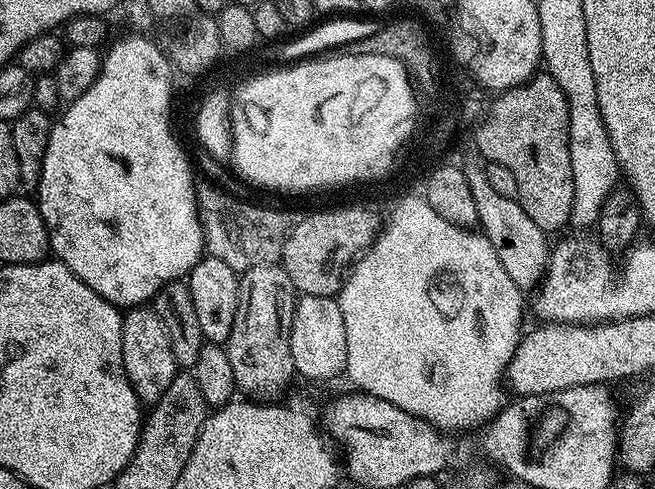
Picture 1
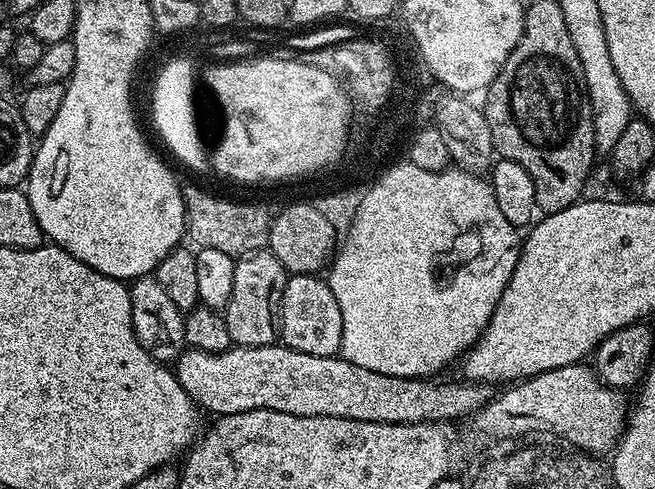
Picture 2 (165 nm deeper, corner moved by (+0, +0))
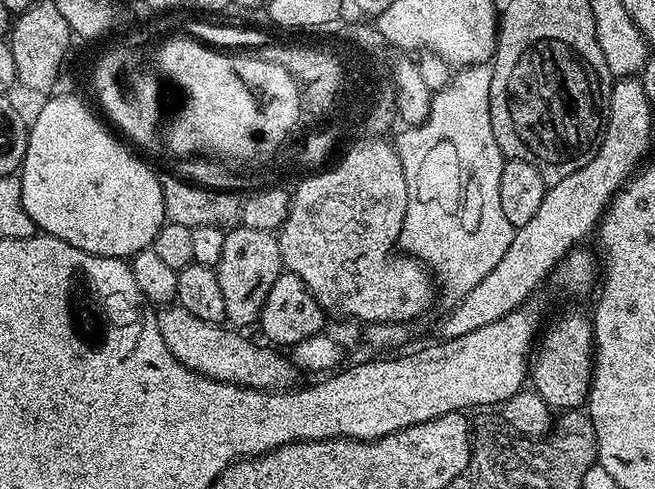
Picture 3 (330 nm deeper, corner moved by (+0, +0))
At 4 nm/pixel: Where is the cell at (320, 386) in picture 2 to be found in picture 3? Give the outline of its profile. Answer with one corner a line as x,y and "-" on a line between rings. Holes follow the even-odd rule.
179,302
161,307
156,312
156,321
162,342
166,342
166,350
170,350
170,354
174,354
174,358
178,358
178,362
191,372
243,388
258,388
261,392
288,390
297,383
298,369
287,355
279,356
275,347
247,340
243,331
202,322
202,318
194,318
194,314
190,314
190,310
183,308

